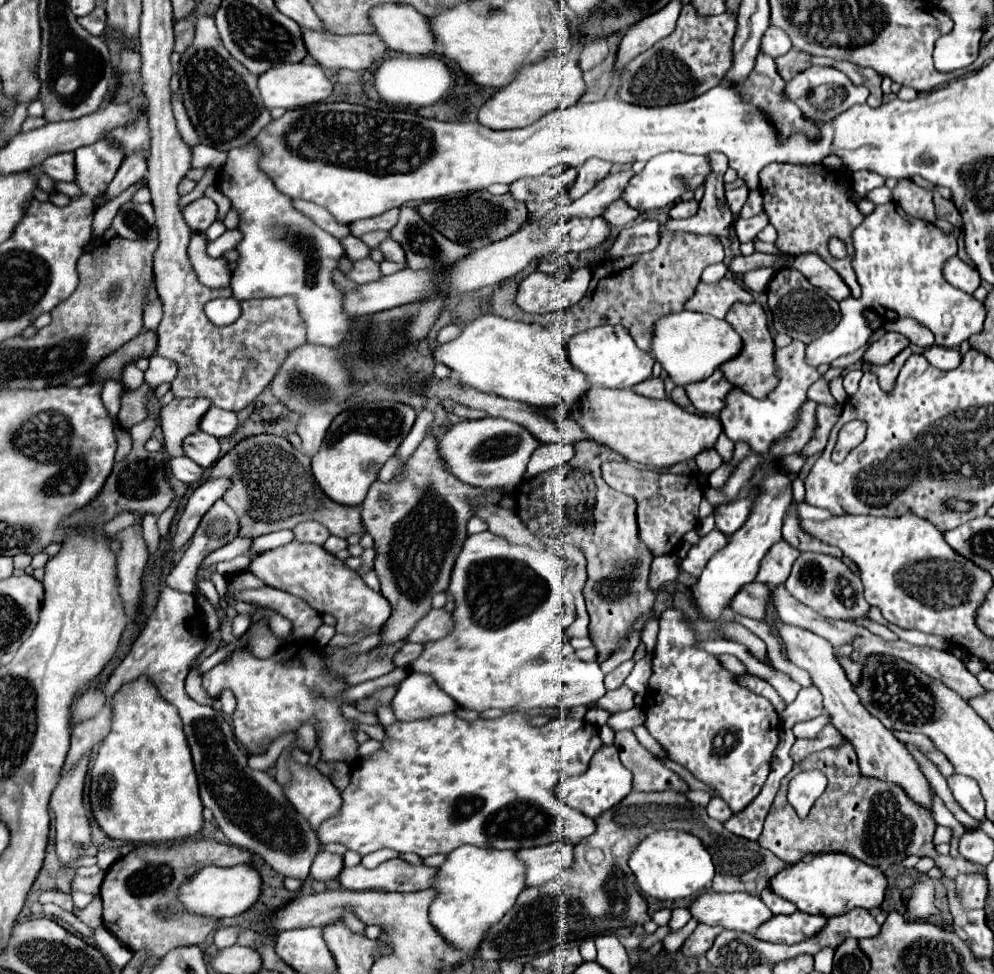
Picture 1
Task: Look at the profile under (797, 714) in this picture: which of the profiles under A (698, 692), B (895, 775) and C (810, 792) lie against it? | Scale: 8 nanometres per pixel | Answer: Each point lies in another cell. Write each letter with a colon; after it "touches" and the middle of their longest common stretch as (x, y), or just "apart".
A: touches (781, 721)
B: touches (819, 694)
C: apart

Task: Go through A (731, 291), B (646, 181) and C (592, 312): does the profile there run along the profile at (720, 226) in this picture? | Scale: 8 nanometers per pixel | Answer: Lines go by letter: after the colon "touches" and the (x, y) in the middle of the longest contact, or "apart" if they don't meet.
A: apart
B: touches (709, 169)
C: touches (690, 231)

